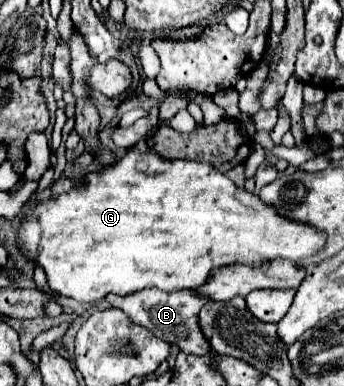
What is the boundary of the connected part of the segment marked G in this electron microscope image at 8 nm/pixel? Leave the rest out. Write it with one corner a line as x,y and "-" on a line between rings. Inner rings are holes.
139,141
113,169
107,169
107,173
91,171
85,175
85,185
73,189
73,193
39,201
35,209
27,213
23,229
19,231
19,245
29,259
35,261
37,255
39,265
47,273
51,291
77,301
95,301
107,293
131,295
147,287
161,291
199,289
209,281
213,269
235,263
261,267
269,265
273,257
295,263
321,253
327,245
327,237
321,229
305,221
281,215
275,205
263,203
259,195
237,187
215,167
199,161
165,159
145,141

